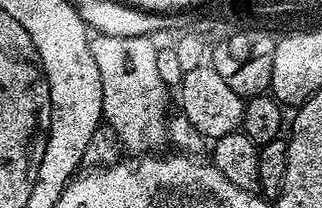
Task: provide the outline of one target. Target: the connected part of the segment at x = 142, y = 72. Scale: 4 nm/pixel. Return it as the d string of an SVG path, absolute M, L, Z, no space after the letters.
M96 34L91 39L93 61L97 61L97 73L101 73L101 89L103 90L103 119L106 126L115 130L120 148L135 157L143 157L148 153L160 150L159 146L168 142L167 95L169 89L161 81L157 73L157 53L159 47L156 40L149 35L141 37L113 37Z

